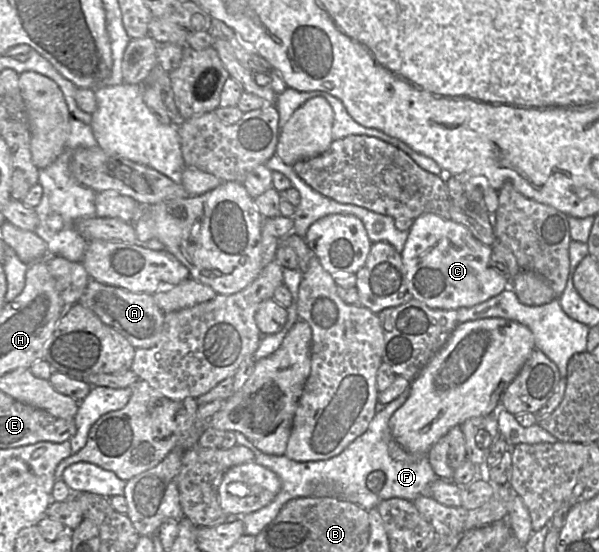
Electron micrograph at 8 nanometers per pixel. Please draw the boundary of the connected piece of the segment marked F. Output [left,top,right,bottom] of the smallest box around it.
[235,382,438,536]

